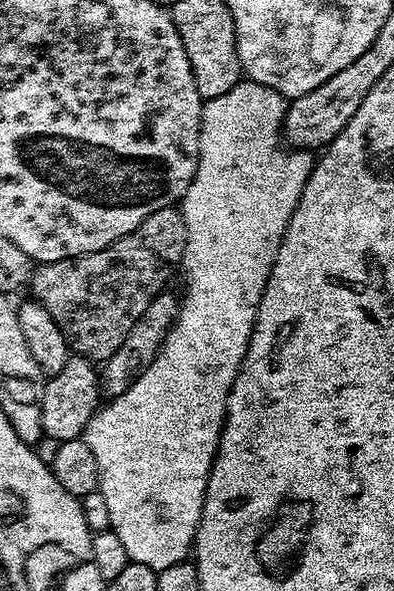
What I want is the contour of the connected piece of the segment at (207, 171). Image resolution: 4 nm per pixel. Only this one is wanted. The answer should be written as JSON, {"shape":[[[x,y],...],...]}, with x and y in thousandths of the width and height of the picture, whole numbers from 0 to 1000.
{"shape":[[[624,132],[609,134],[607,140],[591,146],[591,152],[518,174],[515,212],[505,222],[505,279],[495,289],[490,308],[477,315],[475,327],[467,328],[459,340],[459,357],[470,369],[470,389],[475,391],[475,415],[459,448],[459,467],[464,460],[464,474],[475,479],[475,489],[459,494],[454,536],[444,540],[442,552],[429,558],[398,606],[388,606],[383,618],[365,623],[363,631],[338,646],[338,653],[327,653],[327,660],[317,660],[317,667],[289,672],[279,680],[264,682],[254,689],[208,734],[208,743],[218,745],[226,761],[236,761],[236,775],[246,775],[249,832],[261,838],[277,856],[279,898],[292,900],[297,910],[307,910],[330,953],[378,958],[396,971],[416,968],[429,958],[467,953],[487,939],[495,898],[510,883],[510,863],[520,856],[520,843],[525,841],[536,790],[556,760],[566,712],[576,709],[581,660],[602,640],[607,623],[627,597],[647,550],[647,533],[657,523],[673,484],[683,477],[683,464],[693,457],[703,423],[713,416],[718,398],[734,382],[734,369],[744,369],[744,355],[754,355],[754,342],[774,321],[789,289],[799,284],[799,271],[787,255],[731,254],[713,242],[718,203],[728,198],[728,178],[731,171],[703,152],[693,152],[683,146],[662,146],[650,135]]]}

